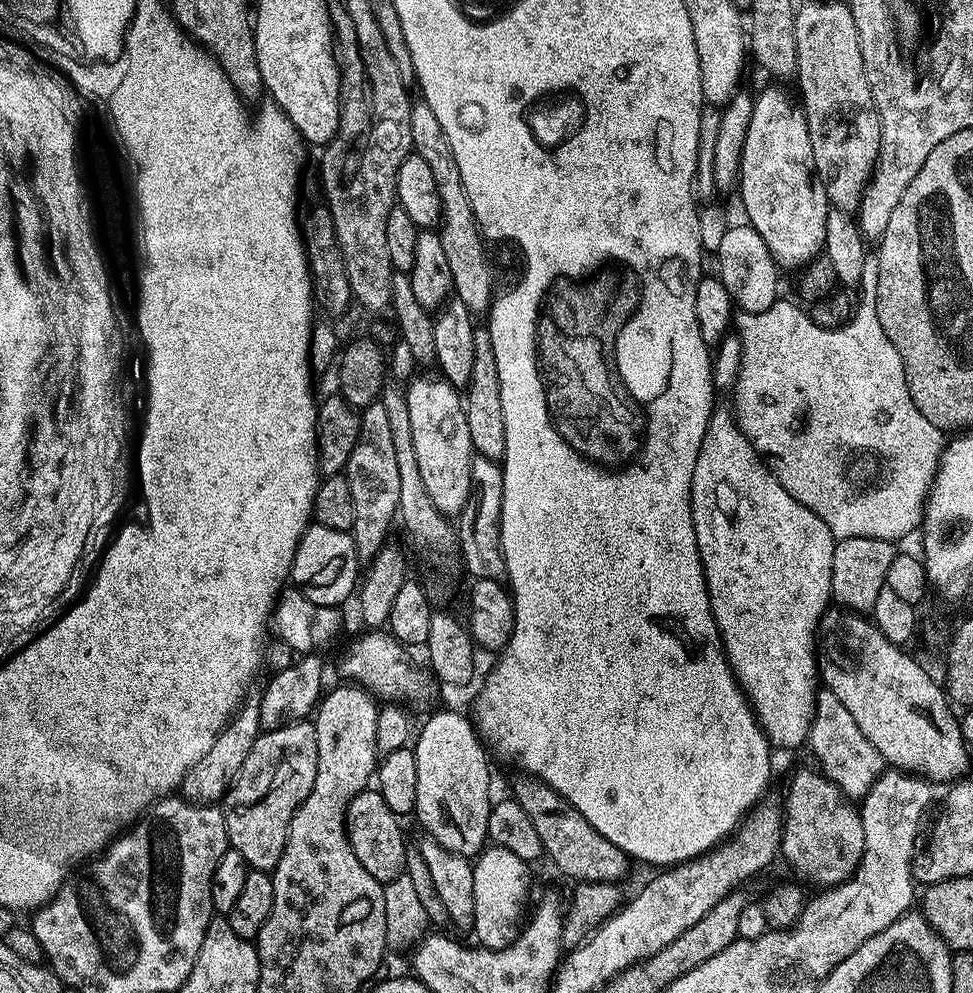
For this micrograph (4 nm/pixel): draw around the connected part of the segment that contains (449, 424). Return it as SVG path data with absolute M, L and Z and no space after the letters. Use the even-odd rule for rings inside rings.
M436 374L413 375L406 387L408 393L404 396L404 408L408 411L408 436L412 439L410 459L418 462L422 483L430 493L434 506L438 506L443 516L459 517L472 489L470 466L474 455L461 393L449 380Z

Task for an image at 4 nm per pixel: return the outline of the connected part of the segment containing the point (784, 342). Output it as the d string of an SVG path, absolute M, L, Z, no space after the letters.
M868 266L865 269L858 285L858 292L860 292L860 300L858 296L852 316L838 328L823 328L815 324L799 303L791 304L784 298L777 299L775 304L762 313L740 312L734 320L735 331L740 337L740 369L736 375L736 383L730 389L730 395L732 395L730 408L733 413L737 410L764 410L764 416L776 418L772 424L784 424L784 436L776 436L776 432L772 432L770 436L753 442L754 450L759 456L763 456L764 463L778 478L780 485L795 500L802 502L806 510L814 510L814 514L818 514L822 522L826 522L826 526L832 531L836 540L882 538L900 542L903 536L910 535L915 528L917 531L921 523L924 515L924 502L932 488L932 479L936 477L936 467L940 464L940 455L944 453L946 436L941 428L934 426L934 422L930 422L930 418L926 418L926 414L922 414L922 410L918 410L918 406L914 406L914 398L910 398L910 390L906 386L902 358L898 358L898 350L894 350L894 342L886 338L886 330L882 330L882 322L878 322L878 310L876 309L878 274L875 267Z

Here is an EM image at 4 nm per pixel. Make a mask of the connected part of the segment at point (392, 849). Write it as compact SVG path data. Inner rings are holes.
M365 790L358 793L348 807L348 840L352 843L354 854L358 854L358 862L366 866L369 874L381 884L405 875L406 854L409 845L404 844L404 832L400 829L401 817L393 814L390 806L386 806L386 798L378 790Z

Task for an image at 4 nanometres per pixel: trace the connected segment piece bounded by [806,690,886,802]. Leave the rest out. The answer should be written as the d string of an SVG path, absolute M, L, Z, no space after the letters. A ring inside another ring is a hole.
M827 690L817 691L816 709L812 714L806 744L807 747L812 747L812 752L816 755L815 763L819 771L833 780L853 802L863 800L870 786L886 768L884 759L878 754L878 750L874 750L870 738L866 738L862 730L858 730L858 722L854 722L850 710L846 710L846 706L842 706L842 702L838 702L838 698L834 698L834 694Z

